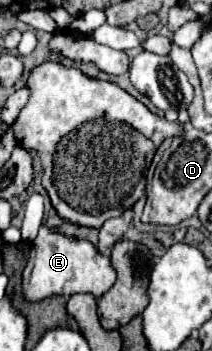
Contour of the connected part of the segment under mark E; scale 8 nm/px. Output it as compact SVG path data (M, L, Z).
M41 226L37 238L31 242L27 266L23 270L23 296L29 302L39 302L49 296L93 294L101 298L115 284L115 268L107 256L101 256L91 242L55 234Z

